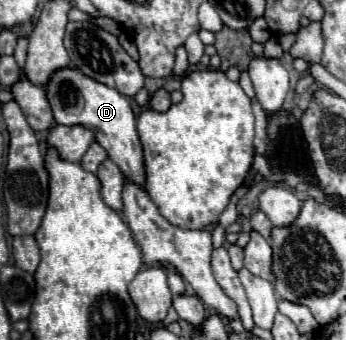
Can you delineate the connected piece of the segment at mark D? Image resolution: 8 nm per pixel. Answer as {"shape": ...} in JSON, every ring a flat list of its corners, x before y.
{"shape":[[60,69,56,71,46,85,48,101,54,111,56,123,62,125,84,125,96,133,96,141,106,149,108,157,120,167,130,183,144,185,144,153,136,133,136,117,132,113,130,103,116,91,110,89,76,69]]}

